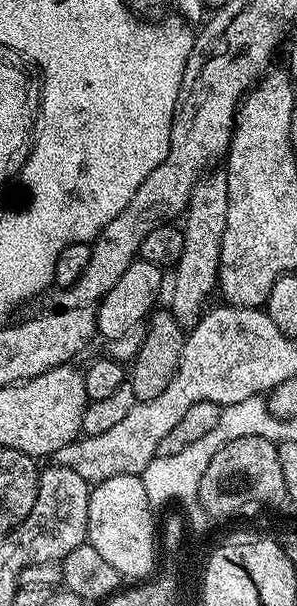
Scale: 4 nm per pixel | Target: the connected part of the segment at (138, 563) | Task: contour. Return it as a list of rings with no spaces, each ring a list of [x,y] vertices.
[[[117,474],[117,478],[105,478],[105,482],[94,485],[89,494],[89,522],[87,523],[87,543],[119,572],[120,577],[131,582],[143,582],[157,568],[157,520],[153,513],[153,505],[149,502],[149,494],[145,494],[142,476]]]

